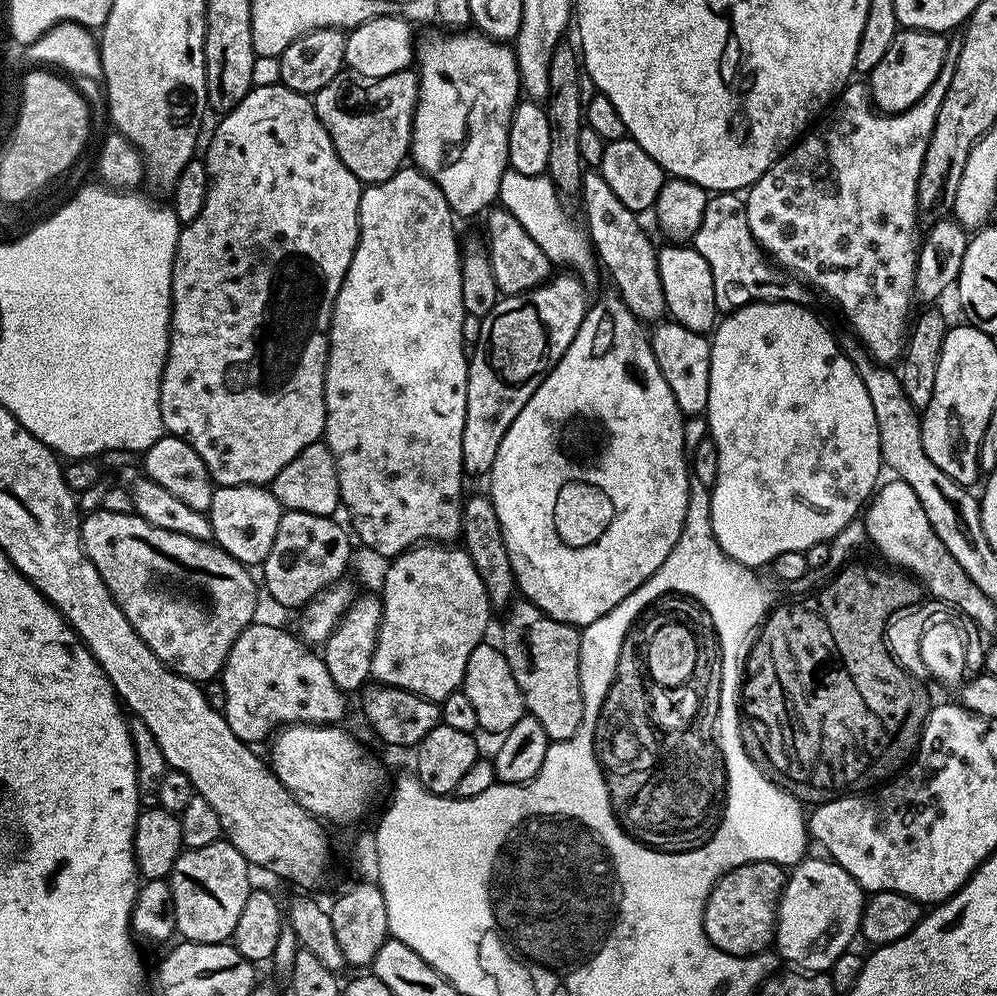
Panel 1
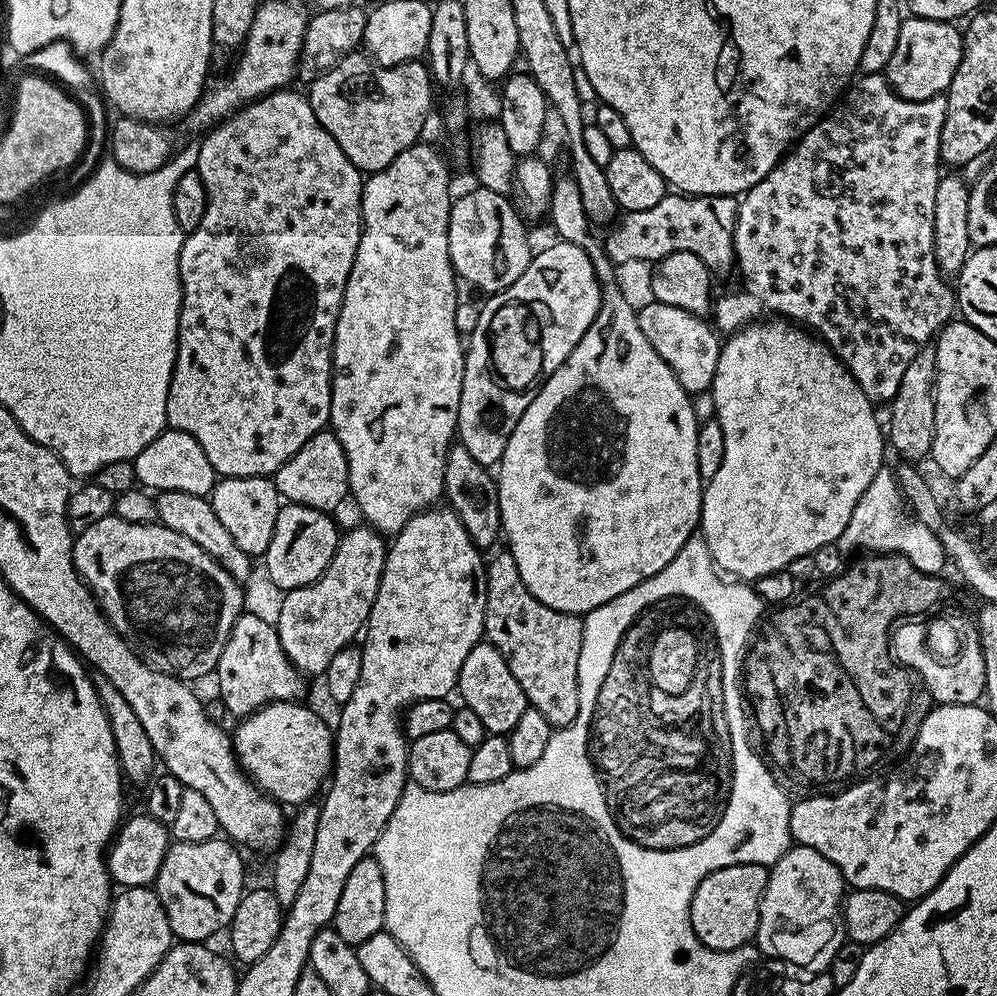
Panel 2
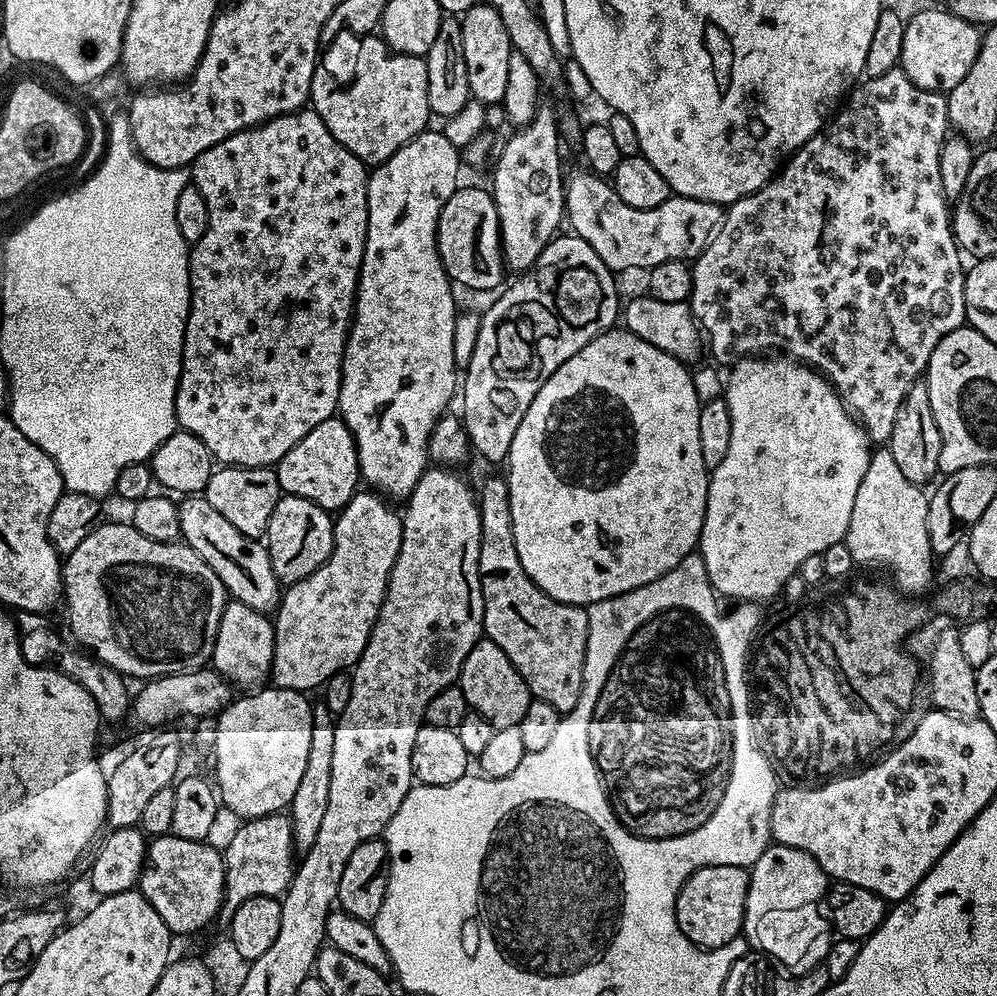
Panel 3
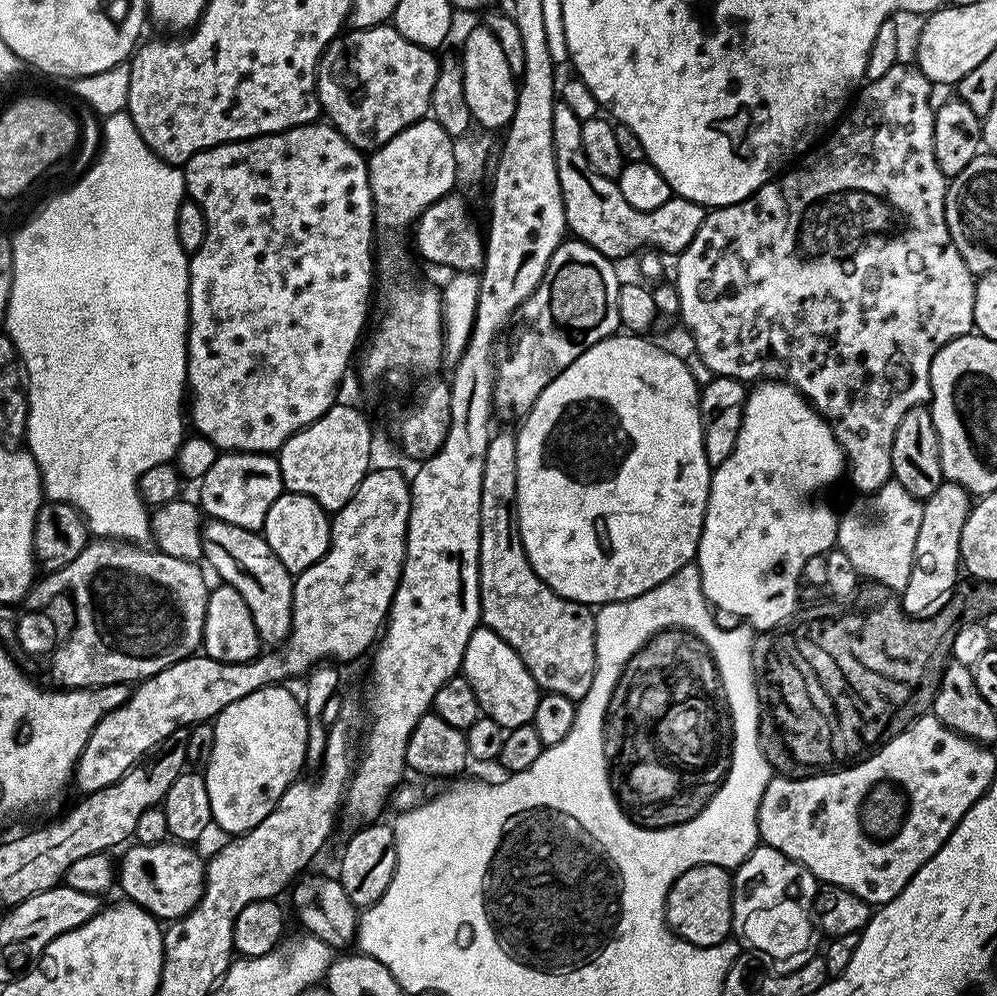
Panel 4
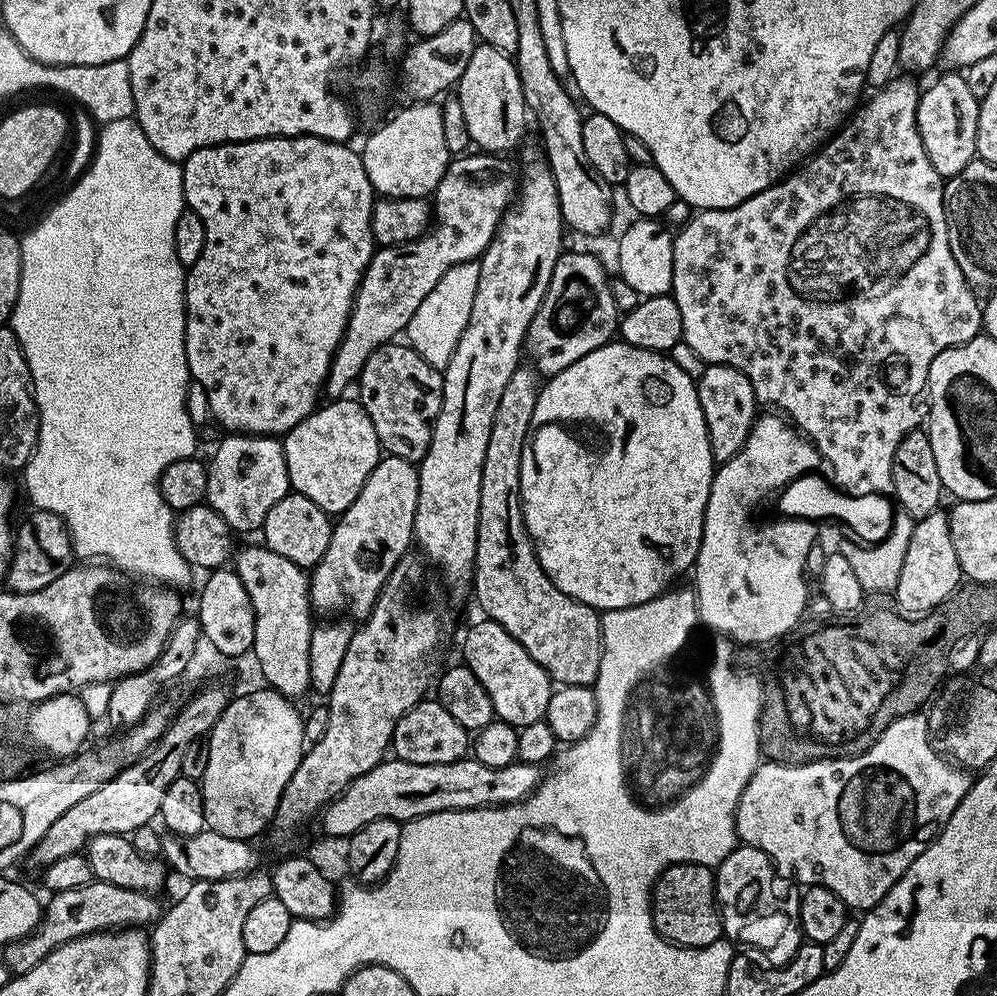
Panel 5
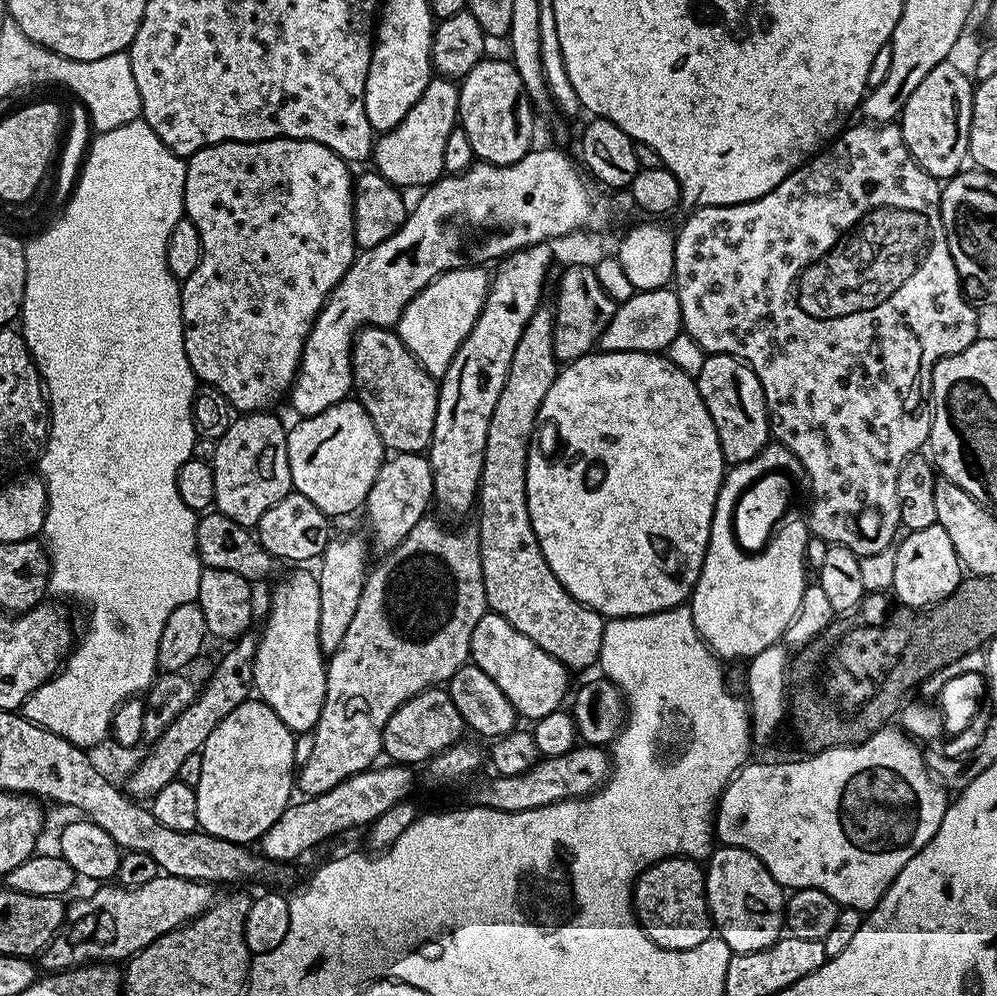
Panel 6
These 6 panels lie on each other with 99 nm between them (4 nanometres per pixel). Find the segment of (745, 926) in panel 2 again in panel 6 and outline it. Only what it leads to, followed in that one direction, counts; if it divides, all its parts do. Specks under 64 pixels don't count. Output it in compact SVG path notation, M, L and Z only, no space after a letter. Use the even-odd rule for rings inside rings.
M670 856L651 864L636 877L632 886L632 907L644 933L658 946L670 950L690 950L713 935L714 925L708 911L704 889L705 869L695 859Z

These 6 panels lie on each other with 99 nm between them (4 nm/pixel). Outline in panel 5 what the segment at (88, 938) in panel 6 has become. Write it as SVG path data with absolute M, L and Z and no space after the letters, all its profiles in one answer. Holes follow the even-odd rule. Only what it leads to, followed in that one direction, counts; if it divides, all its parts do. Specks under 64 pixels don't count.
M93 882L86 886L78 886L74 890L62 890L55 893L51 899L49 904L47 901L43 905L40 925L30 935L23 936L21 940L12 944L3 945L2 959L17 976L26 974L26 970L34 970L34 966L38 966L38 962L42 962L46 954L74 938L122 928L143 929L155 924L162 915L162 904L160 908L153 893L126 890L113 884Z

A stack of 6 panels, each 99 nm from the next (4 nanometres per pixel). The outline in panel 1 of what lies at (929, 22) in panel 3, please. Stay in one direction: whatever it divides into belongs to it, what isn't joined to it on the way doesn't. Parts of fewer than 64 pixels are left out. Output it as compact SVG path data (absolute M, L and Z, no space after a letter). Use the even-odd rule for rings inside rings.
M901 28L894 34L894 42L882 57L882 62L867 73L866 83L870 89L872 103L881 113L905 112L914 106L934 86L934 78L950 58L948 52L949 37L942 32L927 32L913 28Z

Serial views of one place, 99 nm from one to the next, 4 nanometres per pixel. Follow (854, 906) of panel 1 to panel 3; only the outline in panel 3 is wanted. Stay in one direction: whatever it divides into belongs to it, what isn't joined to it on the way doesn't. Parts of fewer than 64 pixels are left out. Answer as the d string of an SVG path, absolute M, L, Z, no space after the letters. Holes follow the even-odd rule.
M769 843L768 849L750 866L742 929L749 949L767 956L769 961L792 974L823 965L834 939L819 906L829 887L829 876L806 850Z

